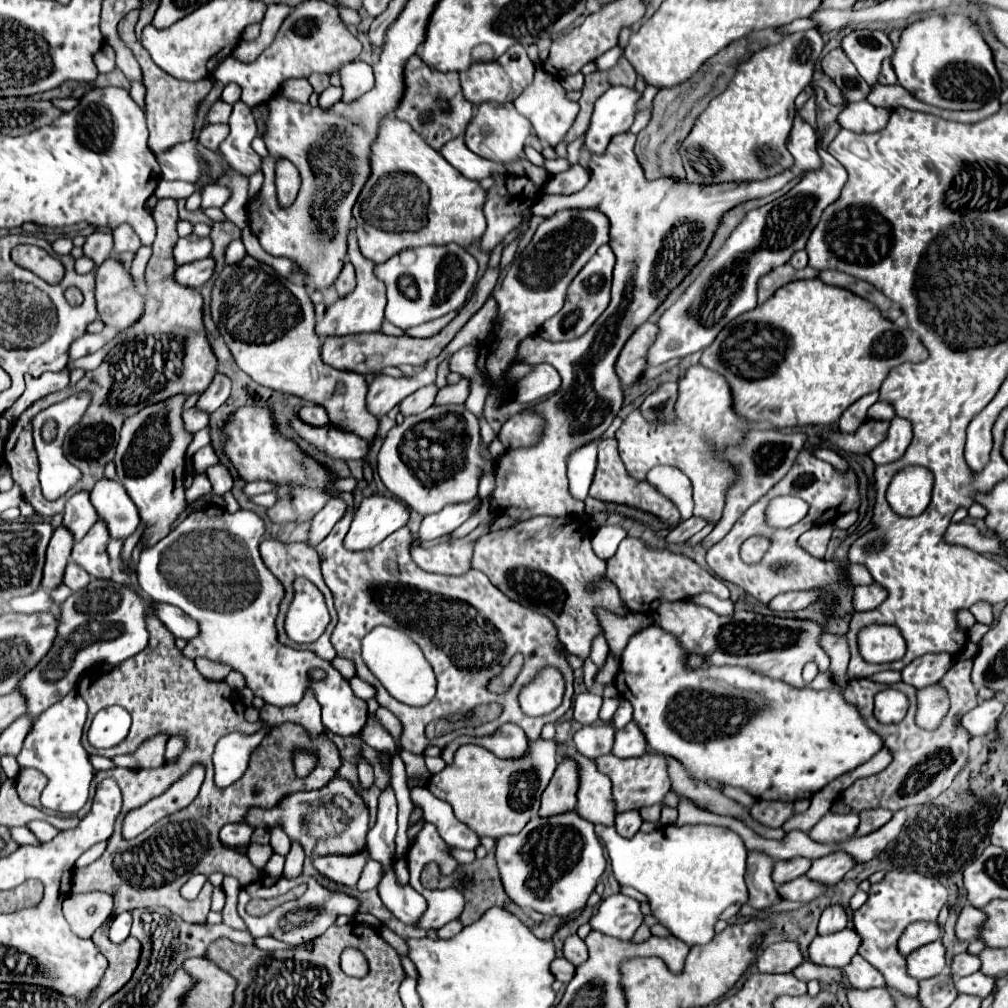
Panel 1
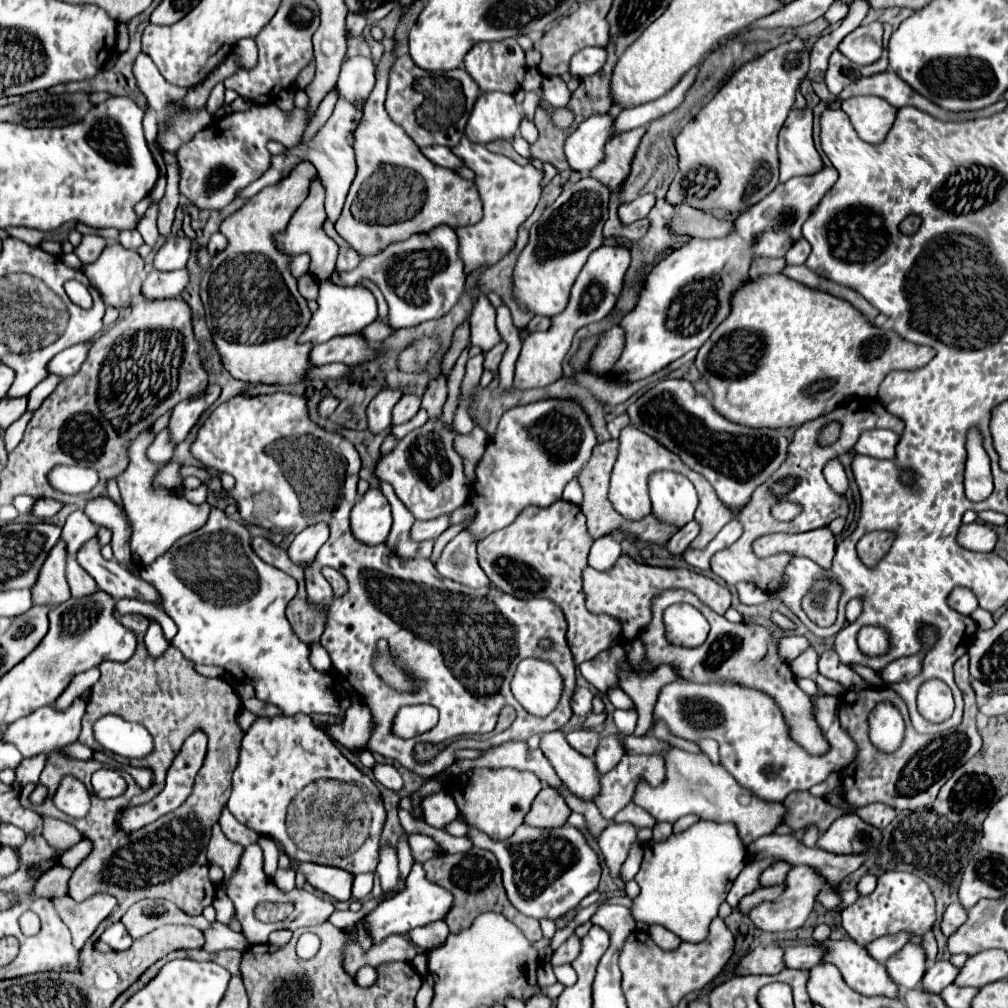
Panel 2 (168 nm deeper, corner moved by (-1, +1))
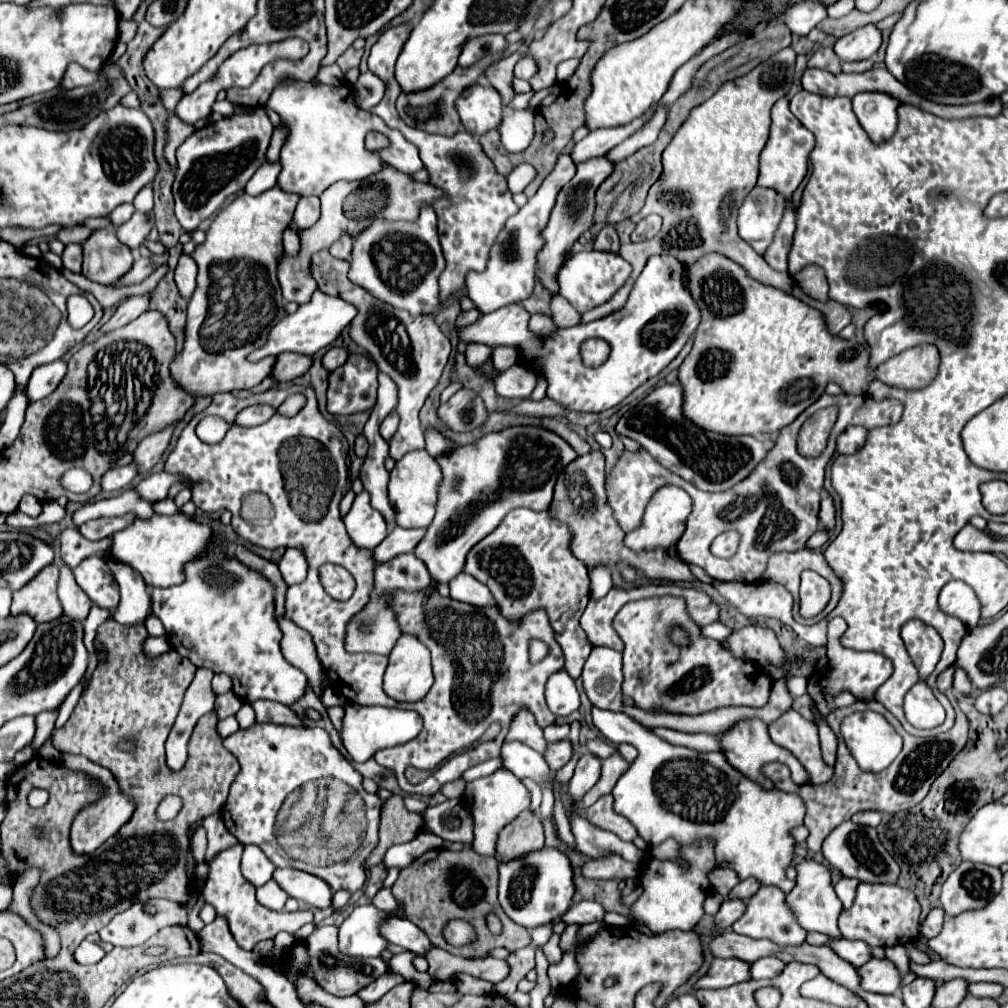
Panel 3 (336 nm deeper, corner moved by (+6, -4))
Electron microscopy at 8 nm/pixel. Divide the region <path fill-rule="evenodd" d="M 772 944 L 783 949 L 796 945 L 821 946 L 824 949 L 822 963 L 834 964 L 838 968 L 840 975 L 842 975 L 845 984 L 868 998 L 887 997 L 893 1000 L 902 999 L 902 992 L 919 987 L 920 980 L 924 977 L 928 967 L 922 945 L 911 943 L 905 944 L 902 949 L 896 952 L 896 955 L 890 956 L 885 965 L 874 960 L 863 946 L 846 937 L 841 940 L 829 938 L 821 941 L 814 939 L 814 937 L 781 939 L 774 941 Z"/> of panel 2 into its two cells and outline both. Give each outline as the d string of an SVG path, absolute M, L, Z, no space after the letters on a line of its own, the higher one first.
M810 937L805 939L781 939L774 941L772 944L783 949L796 945L821 946L821 948L824 949L822 963L834 964L834 966L838 968L840 975L842 975L842 979L844 979L845 984L847 984L849 988L856 990L856 992L862 994L862 996L867 996L868 998L887 997L893 1000L902 999L902 991L901 989L898 989L898 986L896 986L891 977L888 976L885 965L874 960L874 958L866 952L863 946L856 944L854 940L844 937L841 940L829 938L827 940L819 941L814 939L814 937Z
M905 944L896 955L890 956L885 963L888 976L894 984L905 992L919 987L928 967L922 945Z

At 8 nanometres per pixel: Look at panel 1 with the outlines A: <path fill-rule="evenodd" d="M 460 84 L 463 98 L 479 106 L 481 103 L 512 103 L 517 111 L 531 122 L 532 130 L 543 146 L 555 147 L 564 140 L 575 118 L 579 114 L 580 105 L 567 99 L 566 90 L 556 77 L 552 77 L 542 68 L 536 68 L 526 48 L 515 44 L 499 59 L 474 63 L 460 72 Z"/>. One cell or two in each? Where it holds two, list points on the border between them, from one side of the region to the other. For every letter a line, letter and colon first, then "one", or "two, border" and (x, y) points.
A: two, border (536, 68), (532, 80), (514, 99), (513, 103)

